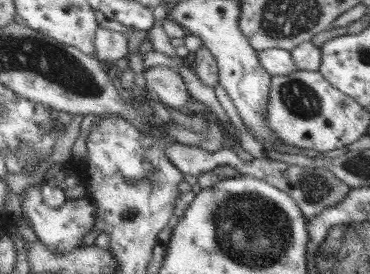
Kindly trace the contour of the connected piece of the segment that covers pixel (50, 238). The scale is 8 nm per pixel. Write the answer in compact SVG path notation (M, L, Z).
M41 184L28 185L24 189L24 194L26 194L26 198L19 199L21 201L21 210L31 222L30 224L39 241L42 241L46 247L50 247L52 251L58 251L58 253L64 253L70 251L70 249L84 246L82 238L87 232L92 230L97 221L96 214L94 214L96 206L92 204L90 198L86 196L80 199L75 198L74 200L68 198L60 209L56 209L44 204Z

